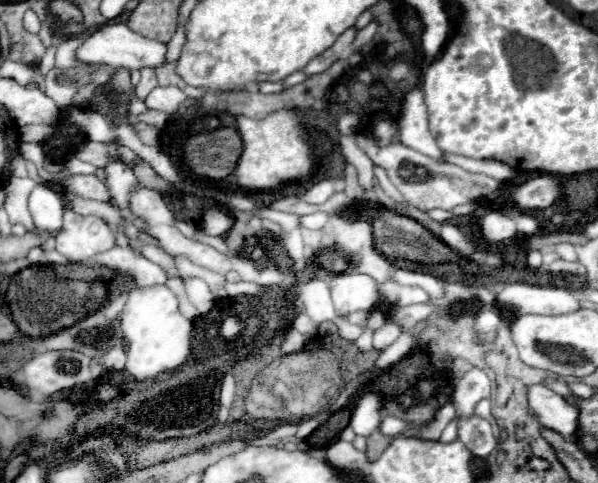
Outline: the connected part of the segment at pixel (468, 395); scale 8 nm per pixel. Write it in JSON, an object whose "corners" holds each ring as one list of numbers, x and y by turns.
{"corners":[[480,368,468,370,460,378,460,382,454,390,454,404,458,404,458,416,472,416,474,406,482,398,488,398,490,392,492,392,492,382,490,382,488,374]]}

